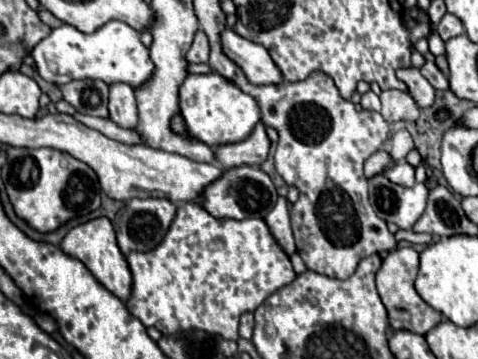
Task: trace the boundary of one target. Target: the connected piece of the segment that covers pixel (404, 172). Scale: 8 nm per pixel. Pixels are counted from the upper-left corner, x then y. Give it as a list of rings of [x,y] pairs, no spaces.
[[[397,161],[393,169],[387,171],[387,179],[391,183],[403,185],[403,187],[413,187],[415,185],[415,169],[407,161]]]

